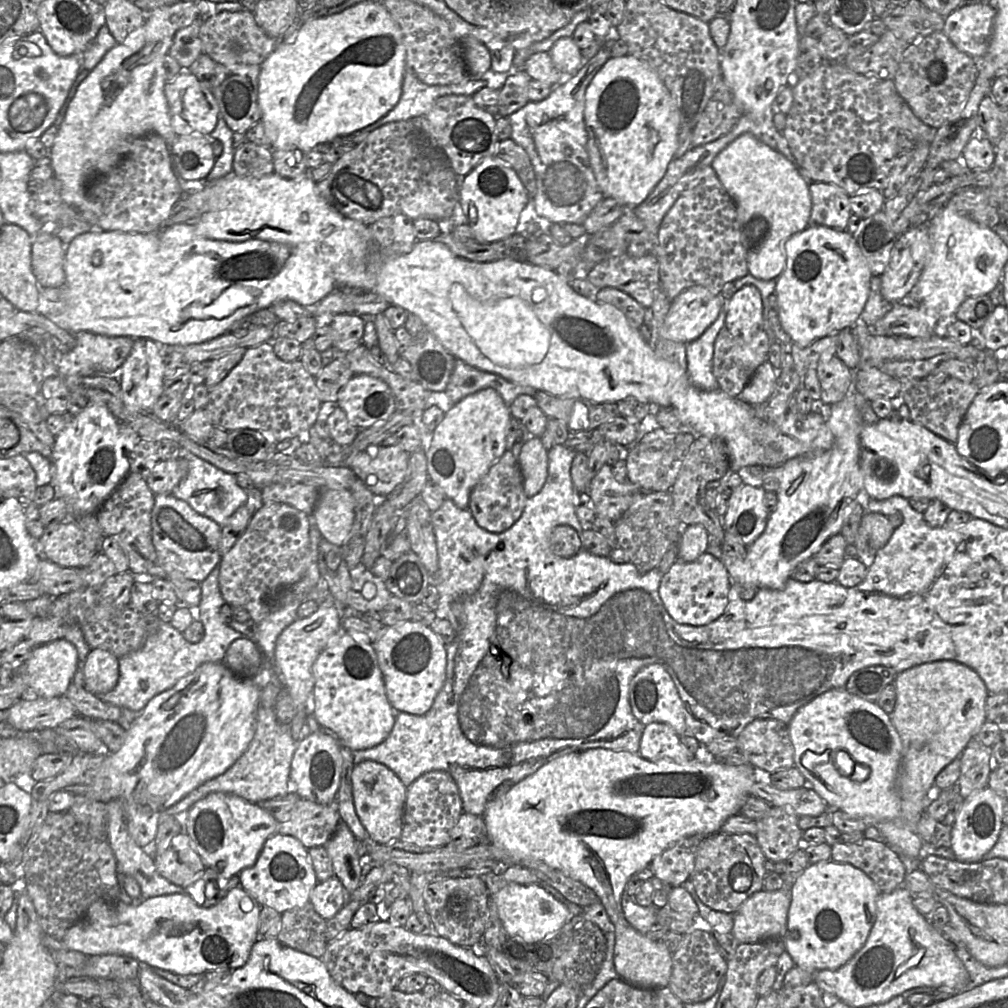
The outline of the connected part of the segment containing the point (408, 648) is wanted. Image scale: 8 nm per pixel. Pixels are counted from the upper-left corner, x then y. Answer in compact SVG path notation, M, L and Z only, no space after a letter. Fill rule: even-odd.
M407 620L385 627L385 633L373 643L373 648L383 676L386 696L392 707L400 712L413 715L427 713L446 679L447 650L441 637L431 630L429 626Z

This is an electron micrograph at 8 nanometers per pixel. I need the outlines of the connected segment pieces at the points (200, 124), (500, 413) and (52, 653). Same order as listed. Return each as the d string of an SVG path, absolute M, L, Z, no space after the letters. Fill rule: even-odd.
M182 70L172 81L165 84L171 124L179 135L210 135L217 125L219 105L211 90L188 70Z
M484 388L454 404L434 429L431 446L426 453L427 472L457 507L468 509L471 490L506 451L507 426L511 417L509 406L499 393L493 388Z
M65 639L36 646L25 661L28 689L38 698L64 696L77 671L75 646Z

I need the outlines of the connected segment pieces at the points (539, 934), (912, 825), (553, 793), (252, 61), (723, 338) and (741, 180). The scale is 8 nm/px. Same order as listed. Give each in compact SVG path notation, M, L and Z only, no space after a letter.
M493 872L479 877L484 881L490 899L496 904L499 918L509 936L520 937L527 943L539 942L554 936L573 917L565 904L539 884L508 883L502 879L502 874Z
M940 660L940 661L931 661L922 663L916 666L913 666L911 668L905 669L901 672L898 672L896 675L896 678L894 679L895 687L896 687L896 703L895 708L893 712L890 714L891 721L896 728L900 739L902 741L903 746L903 752L902 752L902 762L901 767L898 775L897 780L897 788L898 793L900 796L901 801L901 809L900 814L897 818L889 821L883 821L880 822L877 825L877 828L882 835L884 842L896 853L896 854L904 854L906 856L912 857L912 858L921 858L923 859L925 856L922 855L922 847L923 847L923 841L921 838L916 834L916 826L924 812L926 812L926 808L931 801L931 793L935 795L937 792L939 792L939 789L936 788L934 785L934 781L936 776L948 765L950 764L954 759L958 758L961 753L966 748L967 744L971 739L974 739L975 735L979 732L982 725L987 721L986 720L986 711L985 711L985 705L986 700L989 695L989 692L980 678L980 676L970 667L961 664L956 661L950 661L950 660Z
M592 748L562 755L546 762L536 772L512 785L500 798L488 801L482 817L486 825L489 843L509 854L511 858L510 864L517 864L526 859L540 860L591 888L600 899L610 920L615 926L616 943L614 948L614 966L620 978L643 989L658 989L665 988L669 985L673 965L672 953L664 942L648 938L645 934L635 930L625 919L622 911L622 899L625 895L627 881L639 870L651 864L656 856L680 840L691 836L710 836L720 832L722 825L729 817L740 813L747 797L751 796L750 790L753 784L762 777L764 777L764 774L761 774L751 764L732 766L719 764L716 761L701 762L697 759L684 763L678 763L671 759L648 760L643 758L639 753L615 751L606 748Z
M246 9L238 12L223 11L205 17L199 37L203 53L216 63L224 65L261 65L277 47L277 40L269 37L256 23L254 13Z
M723 327L716 338L713 354L713 374L719 389L731 397L739 397L756 369L767 361L770 345L771 340L762 328L752 337L739 337Z
M743 133L727 145L712 161L721 184L736 204L736 219L746 225L755 217L764 218L769 225L766 236L751 248L747 258L748 274L761 280L777 280L786 266L785 243L793 235L809 226L812 202L808 185L793 164L780 152L760 141L751 133Z

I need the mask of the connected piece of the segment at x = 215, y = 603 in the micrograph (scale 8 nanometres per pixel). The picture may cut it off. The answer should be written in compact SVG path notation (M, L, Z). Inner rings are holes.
M219 565L201 582L201 600L196 608L196 618L202 623L204 637L198 643L189 643L183 634L170 623L158 618L150 621L150 634L136 651L119 659L119 679L116 687L102 695L95 695L101 701L141 713L158 694L171 689L181 678L193 673L206 662L223 662L226 650L236 639L245 636L222 622L220 608L225 603L219 588Z

